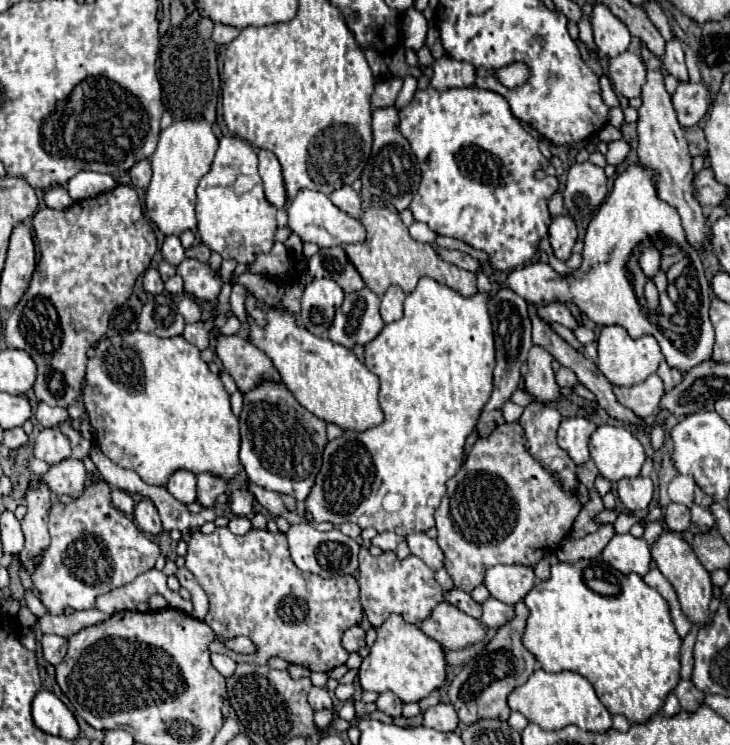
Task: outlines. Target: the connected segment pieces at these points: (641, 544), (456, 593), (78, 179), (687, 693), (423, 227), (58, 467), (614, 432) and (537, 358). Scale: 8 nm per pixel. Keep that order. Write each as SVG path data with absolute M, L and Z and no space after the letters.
M631 534L613 536L613 540L605 546L601 558L623 574L635 572L639 576L649 572L649 562L651 562L647 540L635 538Z
M453 588L453 590L443 590L443 598L445 598L445 602L449 602L449 604L455 606L455 608L459 608L461 612L465 612L465 614L477 618L477 620L481 618L481 606L479 606L467 592L457 590L457 588Z
M79 172L77 176L73 176L69 180L67 192L77 202L77 200L95 198L99 194L111 192L115 186L117 186L117 182L109 174L101 174L101 172Z
M681 680L681 682L675 686L673 694L677 696L681 708L687 710L687 712L697 710L697 708L703 704L703 696L705 696L701 690L693 688L693 684L691 684L689 680Z
M413 222L409 226L409 232L411 236L417 240L417 242L427 242L427 244L435 244L435 238L437 234L425 224L425 222Z
M67 458L59 464L53 464L41 476L41 482L47 484L53 494L67 494L77 498L85 490L85 466L77 458Z
M599 426L589 440L589 450L599 474L611 482L639 476L647 458L637 436L625 426Z
M533 346L529 352L529 370L525 374L525 392L533 396L535 402L551 404L553 400L559 402L561 390L553 378L553 356L547 354L543 348Z

